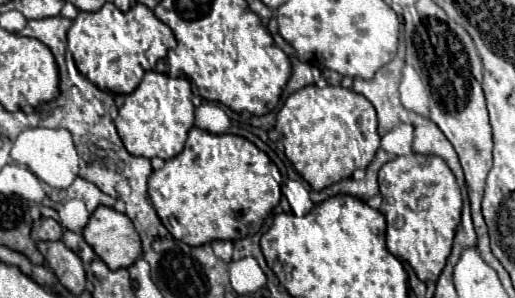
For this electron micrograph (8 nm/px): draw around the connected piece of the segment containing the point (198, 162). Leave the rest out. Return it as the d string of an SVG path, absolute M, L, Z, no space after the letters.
M195 126L189 130L183 152L167 160L163 168L153 170L149 176L149 198L163 226L173 234L173 238L189 246L201 246L213 240L241 240L257 234L267 214L279 204L281 174L271 158L247 138L235 134L209 134Z

